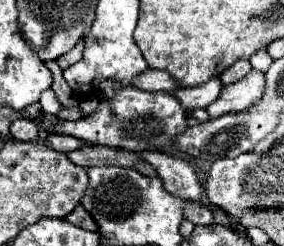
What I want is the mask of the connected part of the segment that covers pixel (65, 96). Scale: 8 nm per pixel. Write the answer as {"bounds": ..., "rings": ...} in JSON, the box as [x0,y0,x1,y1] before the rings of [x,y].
{"bounds":[46,60,78,108],"rings":[[[50,60],[50,62],[46,62],[46,66],[52,70],[52,76],[54,76],[52,90],[56,92],[56,98],[60,100],[62,108],[74,108],[74,106],[78,106],[78,98],[74,96],[74,92],[70,90],[70,86],[66,84],[66,80],[62,78],[62,70],[58,68],[58,64],[54,60]]]}

